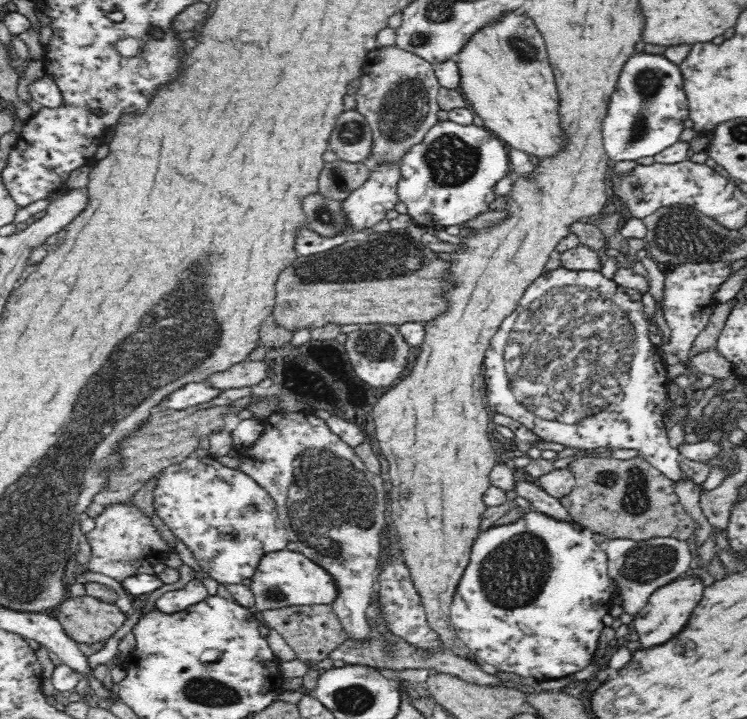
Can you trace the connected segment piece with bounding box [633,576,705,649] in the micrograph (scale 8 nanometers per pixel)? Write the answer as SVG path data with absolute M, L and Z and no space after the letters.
M682 577L667 586L662 586L656 593L650 596L646 607L634 615L633 625L642 648L652 649L654 646L660 646L668 640L672 640L678 632L684 630L688 624L688 618L696 604L700 602L705 586L698 577Z

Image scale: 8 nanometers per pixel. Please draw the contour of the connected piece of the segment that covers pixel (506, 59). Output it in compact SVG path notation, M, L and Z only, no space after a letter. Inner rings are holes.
M523 11L510 13L486 25L474 34L455 57L461 72L461 87L486 129L500 137L508 147L520 150L535 159L549 161L566 150L566 127L562 127L562 97L558 92L545 40L534 21Z

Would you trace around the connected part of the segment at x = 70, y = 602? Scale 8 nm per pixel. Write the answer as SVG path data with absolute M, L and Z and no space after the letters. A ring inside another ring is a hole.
M85 595L72 596L61 603L55 618L61 622L66 635L76 643L104 644L117 635L126 617L115 604Z

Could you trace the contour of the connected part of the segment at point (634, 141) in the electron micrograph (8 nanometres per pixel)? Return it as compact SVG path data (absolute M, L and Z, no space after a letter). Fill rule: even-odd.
M638 52L638 54L634 54L634 56L630 56L628 60L624 63L622 70L618 76L618 80L616 83L616 89L613 94L610 96L610 101L608 104L608 109L606 112L606 117L602 122L602 133L603 133L603 143L606 148L606 153L608 154L609 159L612 159L617 162L622 161L635 161L638 158L644 157L654 157L656 154L662 153L662 150L666 150L670 148L670 146L675 145L678 140L680 140L680 134L684 132L686 126L684 126L684 122L690 118L690 104L688 103L688 98L686 97L684 91L684 77L681 73L681 67L670 62L666 56L662 56L662 54L648 54L648 52Z

